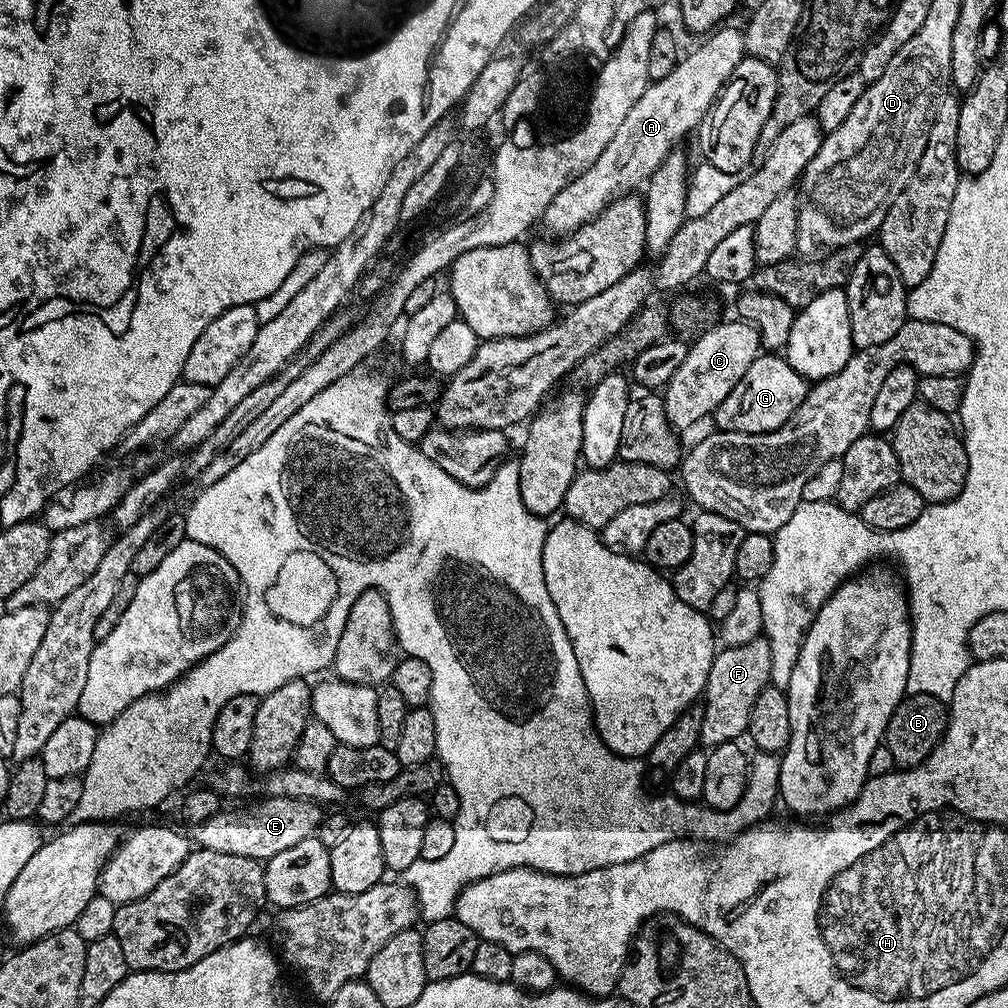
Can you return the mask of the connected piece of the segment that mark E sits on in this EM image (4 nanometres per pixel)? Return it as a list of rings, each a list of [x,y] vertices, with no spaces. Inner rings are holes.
[[[268,796],[253,808],[244,808],[241,812],[222,810],[214,814],[214,818],[206,818],[206,822],[191,825],[190,839],[196,848],[222,850],[222,854],[238,854],[266,862],[274,858],[274,854],[313,835],[325,815],[325,809],[313,800]]]

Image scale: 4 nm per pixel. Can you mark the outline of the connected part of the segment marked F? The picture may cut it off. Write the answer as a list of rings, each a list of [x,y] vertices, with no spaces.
[[[761,638],[733,648],[721,647],[712,660],[704,687],[700,744],[714,749],[731,740],[739,741],[747,733],[754,698],[769,687],[771,679],[770,646],[767,639]]]

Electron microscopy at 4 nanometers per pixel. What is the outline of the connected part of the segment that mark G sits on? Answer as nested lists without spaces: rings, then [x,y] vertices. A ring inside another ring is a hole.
[[[761,354],[754,362],[750,362],[750,370],[742,374],[738,386],[726,394],[726,398],[716,408],[714,413],[715,427],[721,432],[745,432],[746,434],[762,434],[773,432],[783,426],[786,421],[792,419],[792,415],[802,406],[802,402],[808,397],[809,381],[804,379],[794,366],[790,366],[787,359],[780,354]]]

